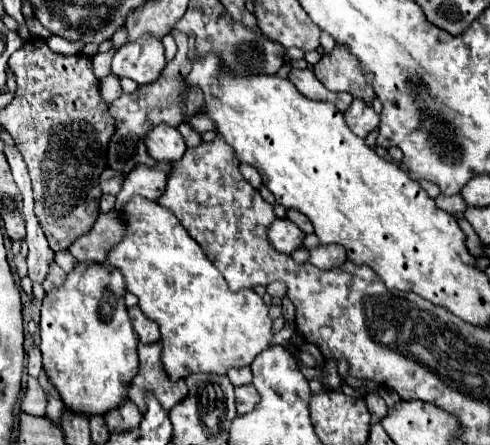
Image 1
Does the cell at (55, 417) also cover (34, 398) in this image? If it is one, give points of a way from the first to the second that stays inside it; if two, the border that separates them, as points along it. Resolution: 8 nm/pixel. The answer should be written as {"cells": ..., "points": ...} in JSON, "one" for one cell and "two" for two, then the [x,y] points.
{"cells":"two","points":[[38,379],[40,386],[42,387],[42,390],[46,393],[47,396],[47,406],[44,417]]}

